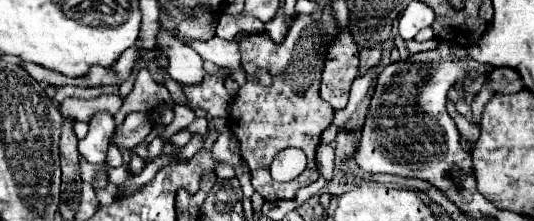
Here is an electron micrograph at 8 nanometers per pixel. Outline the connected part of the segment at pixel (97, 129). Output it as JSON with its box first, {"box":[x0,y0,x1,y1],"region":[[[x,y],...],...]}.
{"box":[79,114,115,190],"region":[[[97,114],[91,118],[89,122],[89,134],[79,140],[79,152],[85,156],[85,160],[89,164],[93,164],[97,170],[95,170],[95,176],[93,176],[93,188],[95,190],[101,190],[107,186],[109,178],[107,178],[107,146],[109,146],[109,140],[115,132],[115,122],[113,122],[113,116],[109,114]]]}

